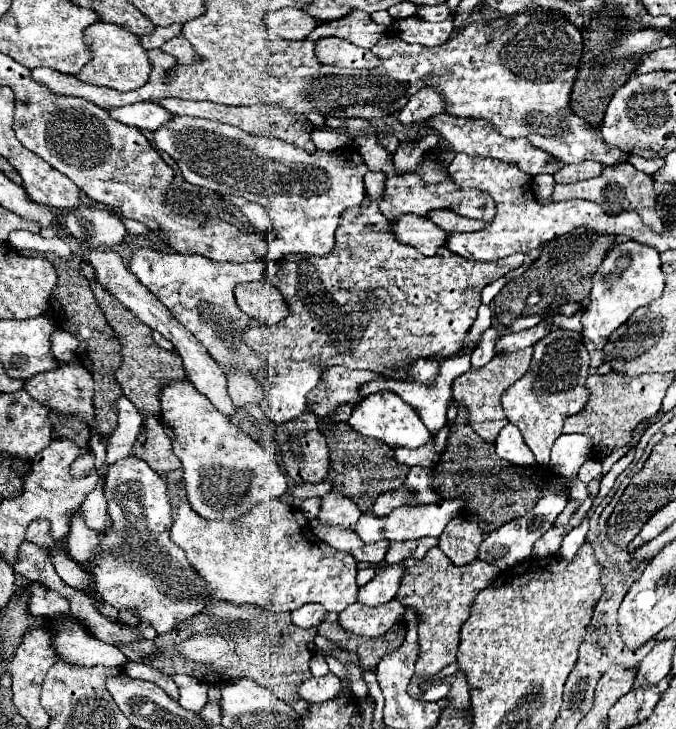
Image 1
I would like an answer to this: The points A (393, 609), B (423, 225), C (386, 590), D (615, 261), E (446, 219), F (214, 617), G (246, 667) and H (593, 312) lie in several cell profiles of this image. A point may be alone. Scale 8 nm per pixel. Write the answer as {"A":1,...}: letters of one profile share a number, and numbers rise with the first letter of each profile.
{"A":1,"B":2,"C":3,"D":4,"E":5,"F":6,"G":6,"H":4}

